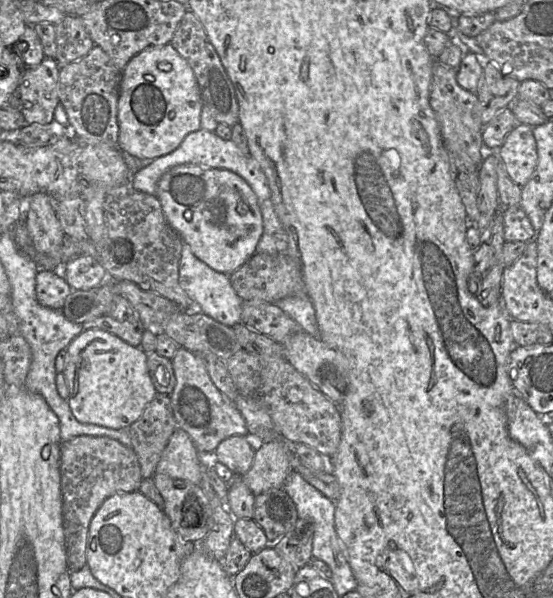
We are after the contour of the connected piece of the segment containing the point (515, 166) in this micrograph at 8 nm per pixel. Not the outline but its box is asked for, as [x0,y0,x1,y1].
[497,123,537,187]

